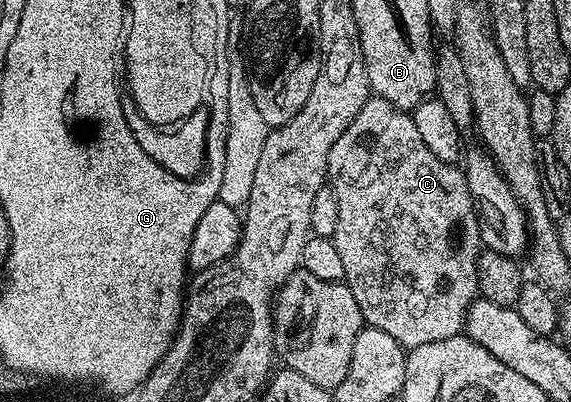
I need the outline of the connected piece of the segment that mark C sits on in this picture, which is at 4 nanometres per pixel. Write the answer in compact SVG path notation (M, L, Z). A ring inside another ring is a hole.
M371 97L365 105L361 105L357 117L353 117L345 133L341 133L337 141L333 141L333 149L329 149L327 162L327 183L333 189L333 193L337 193L337 229L333 238L337 245L337 253L341 253L341 265L345 265L342 282L346 283L353 293L357 305L361 305L364 324L389 333L389 337L393 337L393 341L400 343L404 349L429 345L429 341L445 341L445 337L460 334L467 322L467 310L479 295L477 257L481 250L479 212L475 209L475 198L469 193L466 174L456 164L441 161L441 157L429 150L425 141L421 141L421 133L417 133L417 125L411 120L408 112L393 106L389 101Z

